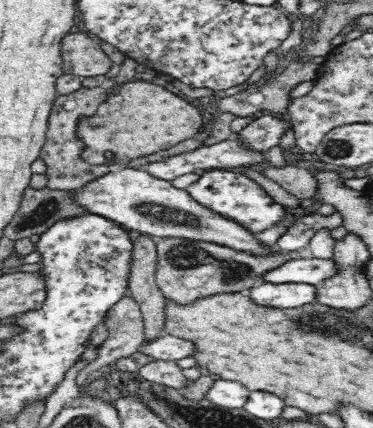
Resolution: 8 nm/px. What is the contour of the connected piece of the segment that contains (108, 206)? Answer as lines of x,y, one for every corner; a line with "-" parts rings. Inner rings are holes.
129,167
108,171
77,189
70,190
72,202
91,214
102,215
128,231
139,231
153,238
187,238
227,245
251,254
268,254
274,247
261,245
248,231
191,199
170,182
149,175
142,168

